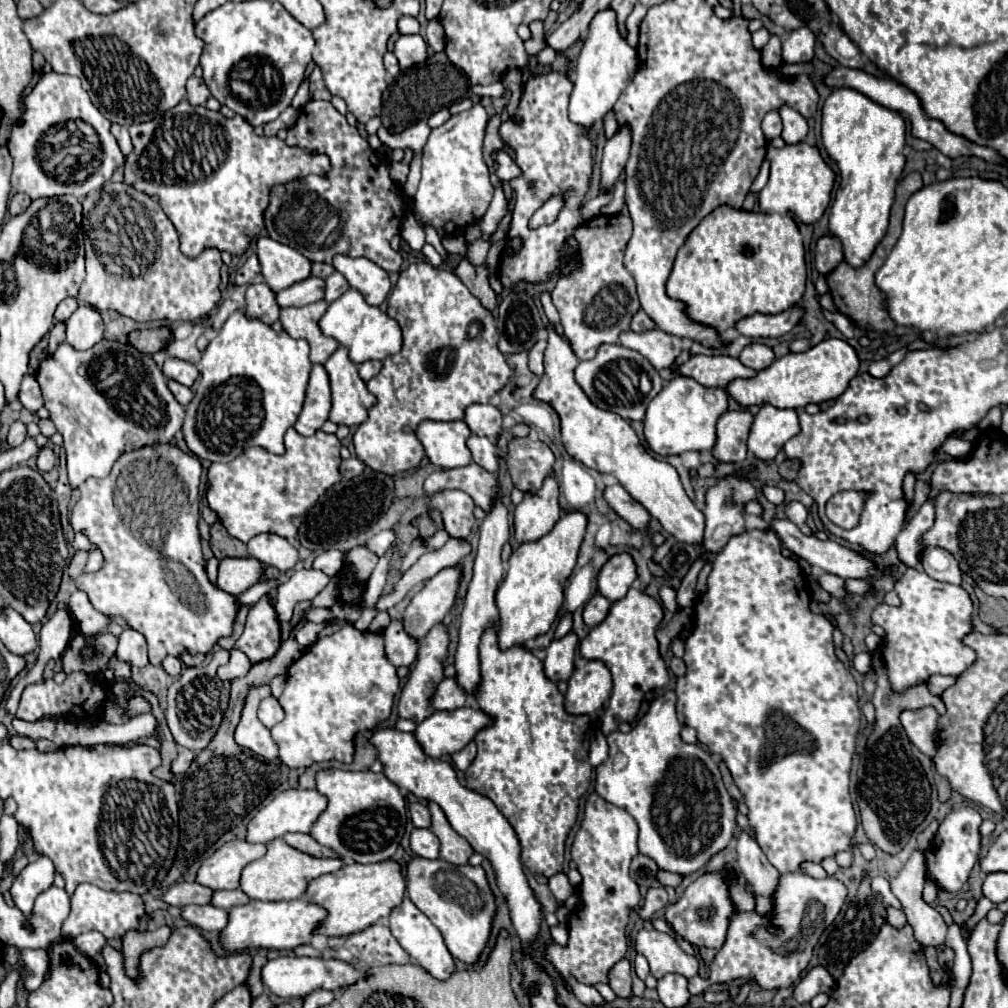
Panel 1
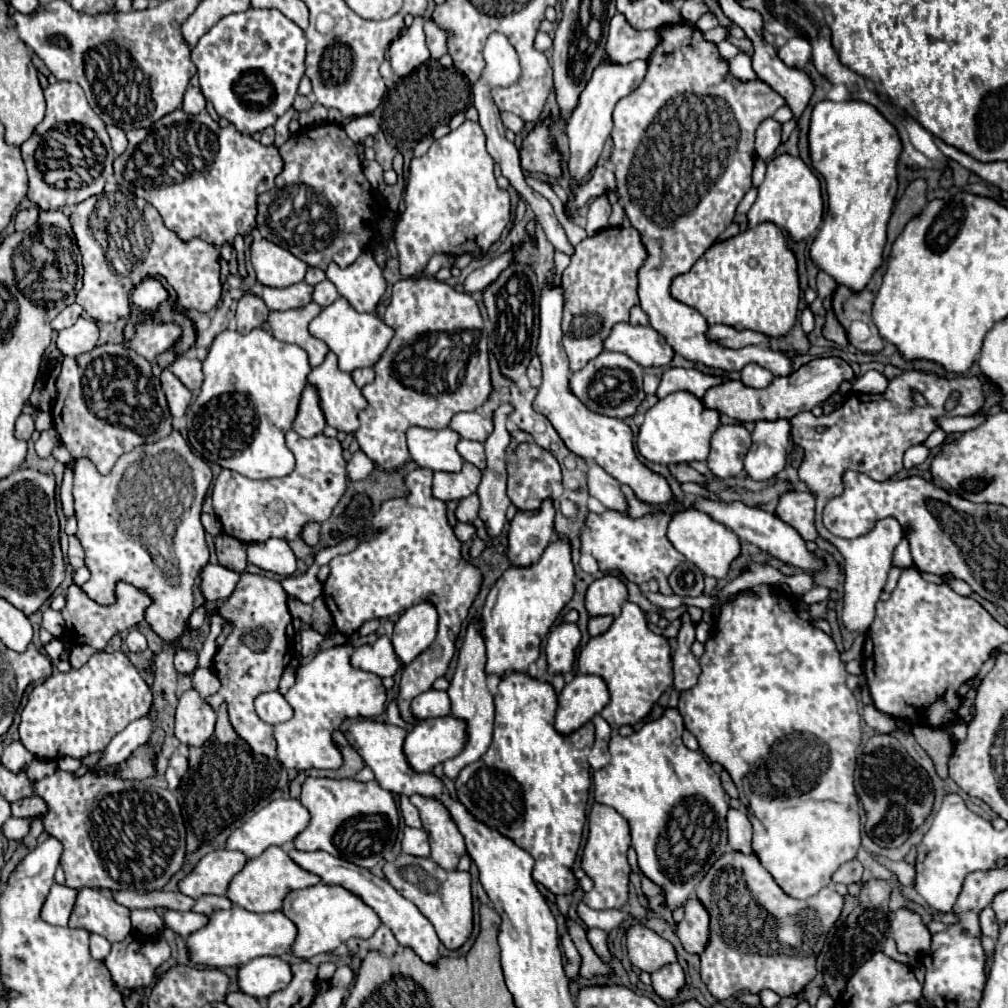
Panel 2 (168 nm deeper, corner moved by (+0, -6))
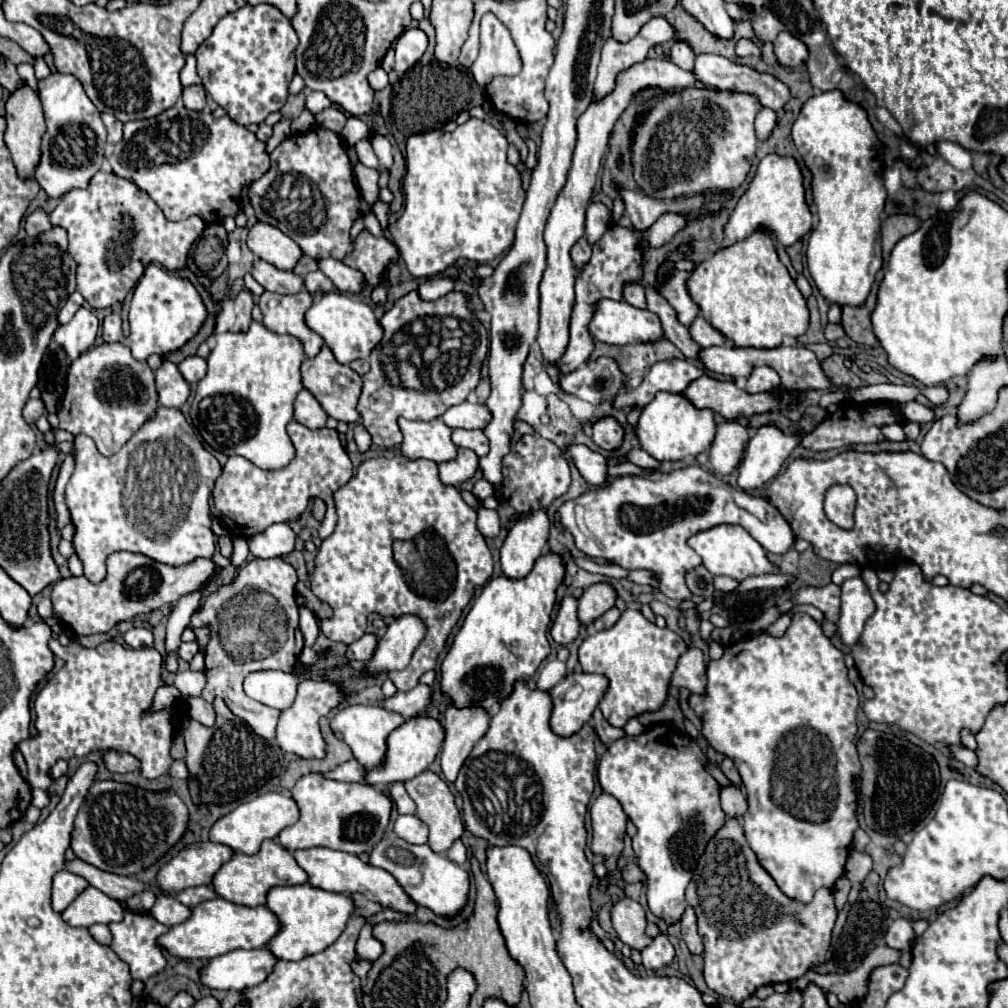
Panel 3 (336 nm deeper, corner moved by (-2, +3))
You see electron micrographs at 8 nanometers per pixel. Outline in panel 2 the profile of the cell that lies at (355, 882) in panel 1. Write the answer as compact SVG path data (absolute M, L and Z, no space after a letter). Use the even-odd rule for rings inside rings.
M318 883L306 889L290 891L290 895L284 899L282 907L284 915L292 919L298 927L298 937L294 943L292 953L296 957L308 959L318 953L334 951L340 943L358 937L358 939L370 939L374 931L380 927L380 919L372 907L368 907L356 893L344 889L342 885L328 885Z

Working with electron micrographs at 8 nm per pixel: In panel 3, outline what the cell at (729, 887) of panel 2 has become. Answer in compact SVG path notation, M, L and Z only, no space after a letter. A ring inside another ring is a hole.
M726 818L724 826L710 838L704 854L698 858L692 880L686 888L686 902L694 908L698 918L698 932L704 940L704 978L710 990L734 1002L742 1002L752 996L760 986L776 982L794 982L804 976L812 966L824 962L830 948L832 928L836 922L834 894L828 888L820 888L814 900L804 906L792 902L780 892L772 876L758 864L756 854L744 838L744 830L738 818Z

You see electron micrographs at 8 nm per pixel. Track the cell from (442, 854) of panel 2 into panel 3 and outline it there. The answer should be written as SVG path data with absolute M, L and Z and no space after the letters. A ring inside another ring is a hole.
M426 770L422 772L420 776L404 782L404 788L408 792L408 796L414 800L416 804L416 816L430 828L430 836L428 836L428 846L442 854L444 850L448 850L452 846L454 840L458 840L464 832L464 826L462 826L462 818L460 818L460 812L456 810L456 804L454 804L454 796L448 788L448 784L436 776L434 772Z

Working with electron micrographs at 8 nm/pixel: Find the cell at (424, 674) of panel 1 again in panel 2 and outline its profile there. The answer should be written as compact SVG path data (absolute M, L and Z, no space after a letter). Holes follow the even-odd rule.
M416 469L412 473L406 475L406 485L410 489L410 495L406 499L392 499L382 503L380 511L372 517L370 527L368 529L384 529L382 533L376 535L374 541L370 543L362 543L358 545L352 553L348 555L338 555L330 561L330 577L324 583L324 601L332 613L332 619L338 627L340 633L350 635L352 631L358 631L360 625L372 617L390 617L394 613L402 613L406 607L410 607L412 603L420 603L430 599L436 607L438 607L438 635L434 639L434 643L420 653L420 657L416 657L410 665L404 667L402 671L402 681L400 681L400 691L398 691L398 711L402 715L402 719L406 723L420 723L418 719L414 719L410 703L414 697L418 697L420 693L428 691L432 687L432 683L442 677L448 669L448 663L456 651L454 641L458 637L460 625L468 615L468 609L480 589L480 581L482 575L476 567L468 565L466 561L460 559L460 541L454 537L452 527L448 525L446 519L446 505L438 499L432 497L430 487L432 487L432 471L430 469Z

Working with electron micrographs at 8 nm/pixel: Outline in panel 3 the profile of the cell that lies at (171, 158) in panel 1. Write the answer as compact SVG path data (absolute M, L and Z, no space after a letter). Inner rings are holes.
M182 102L168 108L156 118L136 120L124 124L124 138L114 146L112 156L108 158L112 172L120 178L126 178L146 190L152 200L160 206L166 218L184 220L190 216L200 216L206 224L222 222L226 216L236 216L240 208L240 188L244 184L256 182L268 170L266 144L260 142L244 126L234 124L228 116L214 118L208 108L200 112L186 110Z

